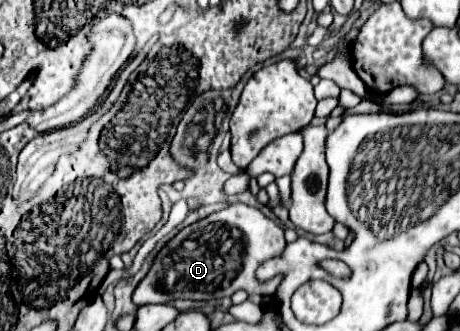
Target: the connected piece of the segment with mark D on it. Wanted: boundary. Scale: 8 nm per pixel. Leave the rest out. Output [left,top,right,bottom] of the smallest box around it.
[134,204,286,304]

